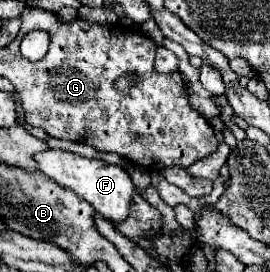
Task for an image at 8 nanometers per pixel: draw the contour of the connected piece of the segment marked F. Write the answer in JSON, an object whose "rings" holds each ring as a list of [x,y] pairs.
{"rings":[[[48,149],[44,153],[38,153],[38,157],[34,157],[40,165],[40,171],[54,179],[58,185],[72,189],[78,197],[82,197],[84,201],[88,201],[90,205],[94,205],[94,209],[98,213],[102,213],[108,221],[112,223],[122,223],[130,217],[130,205],[132,205],[132,195],[136,191],[130,175],[126,169],[118,167],[118,165],[108,165],[104,161],[98,159],[88,159],[76,153],[68,153],[68,151],[60,151],[60,149]]]}

